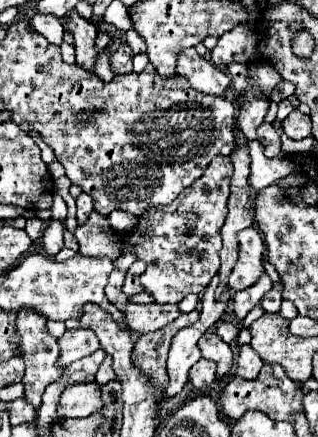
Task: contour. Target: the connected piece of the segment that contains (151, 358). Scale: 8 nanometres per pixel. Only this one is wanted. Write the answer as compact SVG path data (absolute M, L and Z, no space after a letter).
M198 311L184 313L178 319L174 319L172 323L168 323L164 329L142 335L134 345L132 361L146 375L156 401L164 399L164 389L170 383L168 371L166 371L170 341L176 335L178 329L182 329L186 325L192 325L196 319L198 319Z

